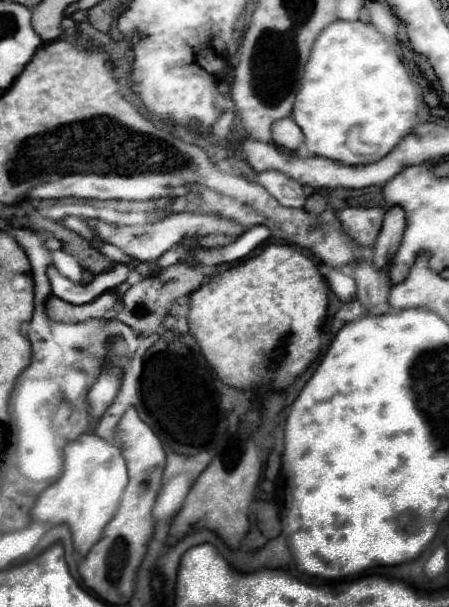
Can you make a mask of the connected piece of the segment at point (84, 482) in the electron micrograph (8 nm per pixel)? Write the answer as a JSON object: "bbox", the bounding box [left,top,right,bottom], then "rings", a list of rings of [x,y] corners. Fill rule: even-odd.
{"bbox":[30,434,128,556],"rings":[[[82,434],[78,440],[70,442],[64,454],[62,476],[40,494],[30,510],[30,518],[40,524],[66,524],[72,532],[76,554],[84,556],[98,542],[104,526],[114,516],[128,484],[128,472],[118,444],[106,442],[94,434]]]}

